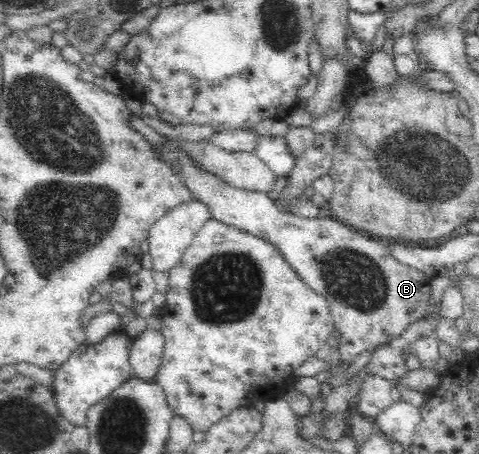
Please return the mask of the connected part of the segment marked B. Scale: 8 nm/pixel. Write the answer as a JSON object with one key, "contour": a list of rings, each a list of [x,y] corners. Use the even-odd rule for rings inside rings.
{"contour":[[[172,141],[167,144],[167,148],[157,148],[157,151],[159,151],[162,160],[165,160],[177,173],[181,174],[181,179],[189,185],[194,198],[201,199],[209,205],[211,216],[273,245],[285,262],[301,277],[301,280],[327,301],[334,320],[334,328],[340,332],[339,359],[346,369],[351,364],[355,364],[359,354],[371,352],[379,346],[385,346],[393,338],[401,336],[411,324],[415,324],[427,316],[429,306],[431,306],[431,298],[433,298],[431,276],[401,263],[393,255],[389,242],[377,242],[377,240],[371,240],[363,234],[357,234],[355,229],[331,218],[327,213],[323,213],[317,218],[303,218],[295,216],[283,208],[279,210],[265,191],[238,189],[224,184],[212,174],[197,169]]]}

